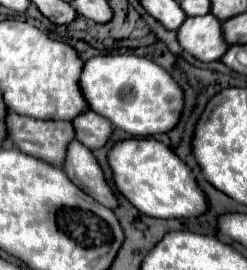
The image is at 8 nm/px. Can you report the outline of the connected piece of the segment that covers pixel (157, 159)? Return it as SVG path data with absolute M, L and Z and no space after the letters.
M127 139L113 147L109 153L109 165L115 173L117 191L129 199L141 213L161 219L181 219L181 217L199 217L209 211L207 193L197 183L191 167L181 161L175 151L161 141L147 139Z

